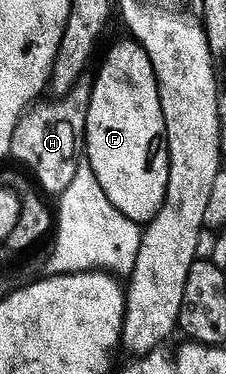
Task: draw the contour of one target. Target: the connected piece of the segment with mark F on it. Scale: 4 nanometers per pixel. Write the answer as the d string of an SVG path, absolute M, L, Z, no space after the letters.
M124 37L120 43L115 43L108 49L107 56L104 57L103 64L91 83L85 128L85 161L93 169L97 181L101 181L105 197L109 197L109 201L113 201L113 205L121 209L125 217L137 224L146 225L157 213L157 209L161 209L169 177L161 101L153 65L143 46L130 37Z

